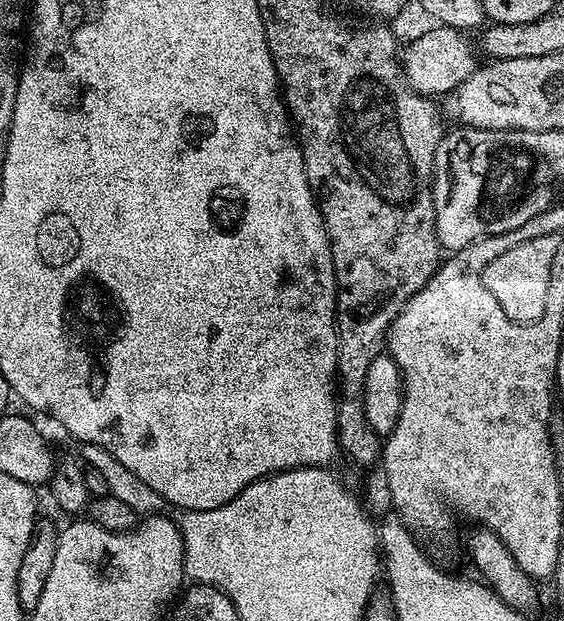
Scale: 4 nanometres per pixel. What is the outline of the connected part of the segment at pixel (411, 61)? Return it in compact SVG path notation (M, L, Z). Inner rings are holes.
M439 25L427 29L420 37L415 37L411 42L406 42L401 53L403 76L415 93L428 99L439 99L452 93L469 75L473 75L477 68L475 62L476 46L466 32L451 29L447 25ZM440 96L440 97L439 97Z

